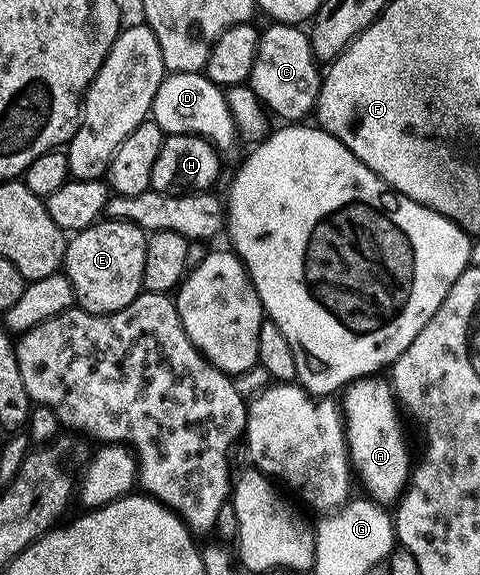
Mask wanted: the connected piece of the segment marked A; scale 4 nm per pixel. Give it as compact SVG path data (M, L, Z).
M382 377L361 378L346 387L342 395L342 409L345 411L347 428L347 449L351 456L354 473L363 481L370 497L380 504L398 503L402 499L407 483L413 473L413 458L407 451L403 439L403 426L399 423L401 407L395 397L390 381L382 382Z

